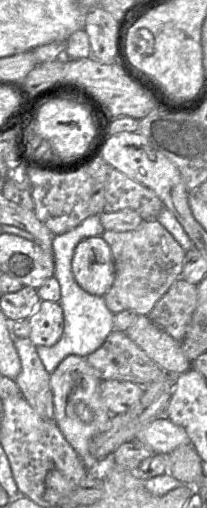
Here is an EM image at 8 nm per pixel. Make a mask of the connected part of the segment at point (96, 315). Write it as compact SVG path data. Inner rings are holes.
M92 215L72 230L53 236L54 277L61 289L60 305L63 310L64 330L56 344L36 346L38 356L49 374L69 355L87 357L93 353L114 329L114 314L107 308L104 297L84 291L76 282L72 272L72 258L76 245L85 238L101 236L104 231L99 215Z

